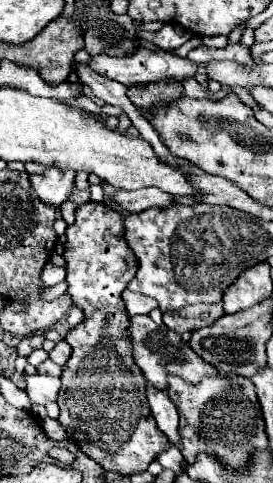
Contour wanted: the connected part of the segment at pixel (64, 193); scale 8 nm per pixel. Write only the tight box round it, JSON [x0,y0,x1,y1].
[29,169,75,207]

